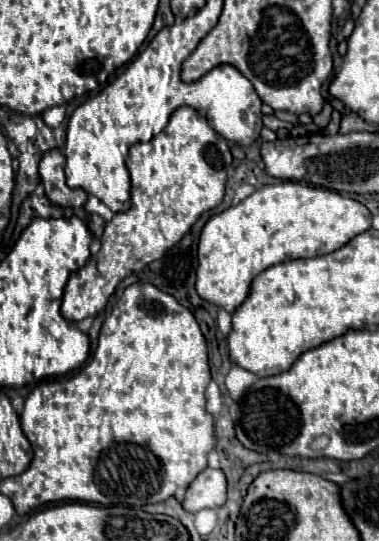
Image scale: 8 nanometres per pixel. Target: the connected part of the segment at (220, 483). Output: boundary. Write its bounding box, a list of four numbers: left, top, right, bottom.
[181,468,227,512]

